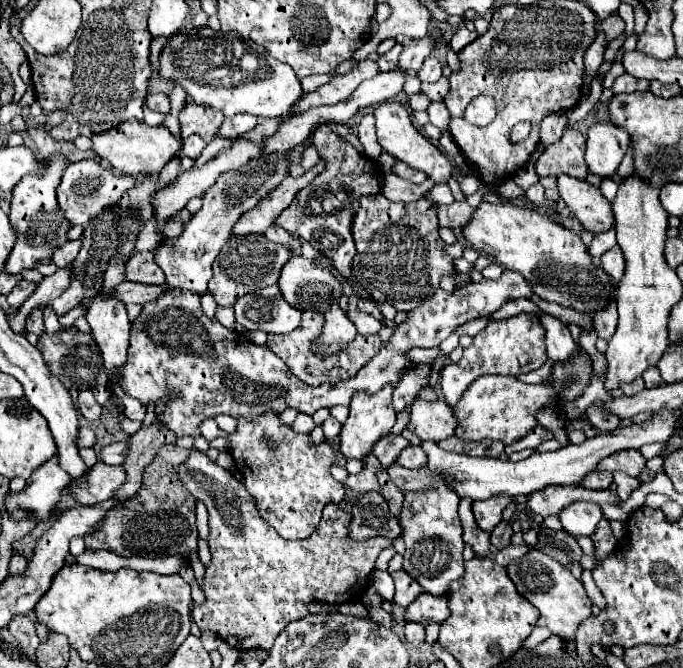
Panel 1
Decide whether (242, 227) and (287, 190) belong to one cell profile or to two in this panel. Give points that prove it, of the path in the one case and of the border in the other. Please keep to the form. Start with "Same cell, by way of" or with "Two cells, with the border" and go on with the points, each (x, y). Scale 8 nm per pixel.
Same cell, by way of (268, 215)

